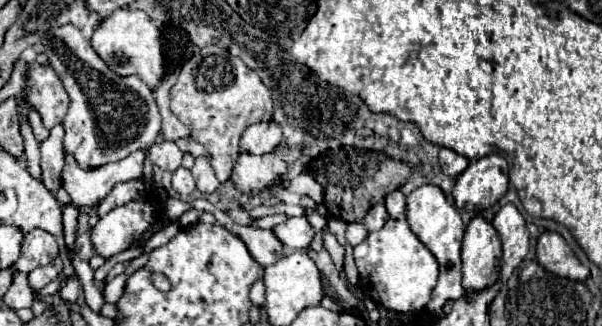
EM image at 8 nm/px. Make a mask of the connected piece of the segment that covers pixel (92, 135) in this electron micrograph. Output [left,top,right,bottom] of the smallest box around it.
[41,24,161,170]

